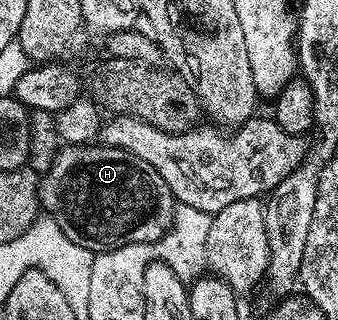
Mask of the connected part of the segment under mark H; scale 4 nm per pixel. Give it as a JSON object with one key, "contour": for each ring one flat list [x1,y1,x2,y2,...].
{"contour":[[65,145,57,152,55,161,51,165,50,174,47,176,45,186,39,192,44,214,53,219,55,225,59,225,59,229,63,229,63,233,67,233,67,237,71,237,71,241,75,241,75,245,83,245,83,249,88,251,100,253,132,243,158,243,167,232,165,225,173,224,173,218,170,217,169,212,175,209,175,200,167,181,163,181,163,177,159,177,159,173,155,173,155,169,151,169,151,165,147,165,147,161,143,161,143,157,135,157,129,151,104,145]]}

